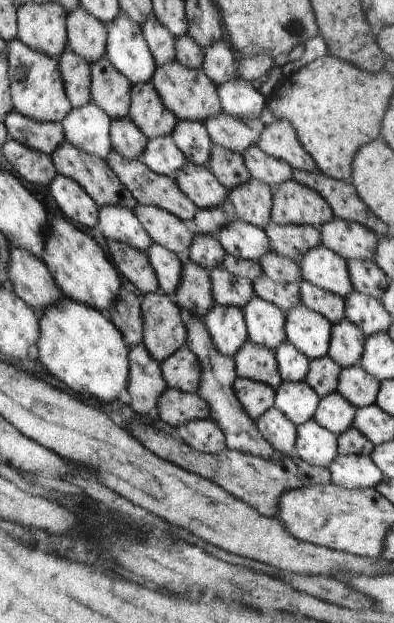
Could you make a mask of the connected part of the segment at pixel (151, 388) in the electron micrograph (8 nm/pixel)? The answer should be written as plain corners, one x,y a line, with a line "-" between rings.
143,343
129,348
129,385
127,393
131,396
130,407
139,415
157,420
157,403
161,393
167,389
160,364
152,359

